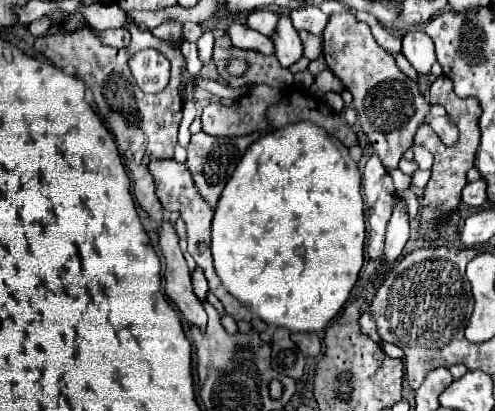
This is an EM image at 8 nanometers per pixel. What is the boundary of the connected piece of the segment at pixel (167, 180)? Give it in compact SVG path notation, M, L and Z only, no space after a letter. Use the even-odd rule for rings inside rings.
M154 158L148 168L150 168L150 174L154 176L156 196L158 196L158 200L162 202L162 208L164 208L164 210L170 210L170 212L180 210L180 214L182 214L182 218L184 218L184 222L186 222L186 228L188 228L188 252L192 254L192 258L196 260L196 264L202 266L204 276L206 276L206 280L208 280L210 292L224 304L224 310L226 310L228 314L232 314L236 320L250 320L250 310L248 310L246 306L242 306L232 294L228 294L228 292L222 288L222 284L220 284L220 280L218 280L218 276L216 276L216 272L214 272L212 254L210 254L210 222L212 222L214 208L198 194L198 188L194 186L194 180L192 180L190 170L188 170L184 164L176 162L174 158Z

